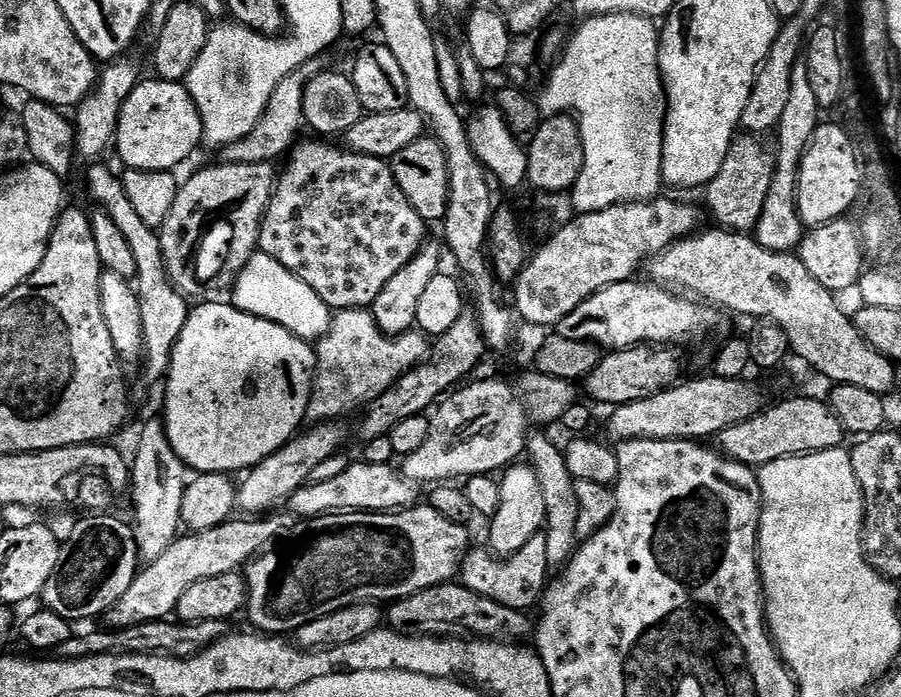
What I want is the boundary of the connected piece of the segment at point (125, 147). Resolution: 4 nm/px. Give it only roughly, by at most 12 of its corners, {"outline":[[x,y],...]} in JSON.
{"outline":[[141,79],[118,118],[125,169],[176,170],[204,139],[183,83]]}

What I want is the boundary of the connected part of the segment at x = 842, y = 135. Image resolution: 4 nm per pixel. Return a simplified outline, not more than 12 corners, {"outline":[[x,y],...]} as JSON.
{"outline":[[821,123],[797,174],[801,223],[847,217],[861,199],[852,139]]}

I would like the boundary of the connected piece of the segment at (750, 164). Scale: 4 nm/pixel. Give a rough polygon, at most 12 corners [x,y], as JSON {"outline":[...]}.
{"outline":[[740,134],[706,186],[721,229],[751,233],[776,152]]}

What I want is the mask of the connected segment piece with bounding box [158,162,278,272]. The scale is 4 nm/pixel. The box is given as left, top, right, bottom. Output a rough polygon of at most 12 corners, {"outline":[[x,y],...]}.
{"outline":[[223,162],[181,183],[160,241],[196,244],[232,224],[222,260],[257,251],[272,164]]}

